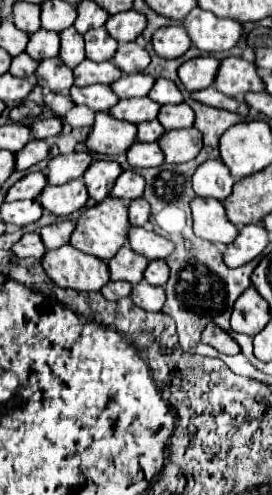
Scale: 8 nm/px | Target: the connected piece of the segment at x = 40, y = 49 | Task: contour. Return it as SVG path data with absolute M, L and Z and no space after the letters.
M40 29L38 33L30 33L26 53L32 59L42 61L42 59L48 59L48 57L56 57L58 55L58 45L60 45L58 33L50 33L50 31Z

